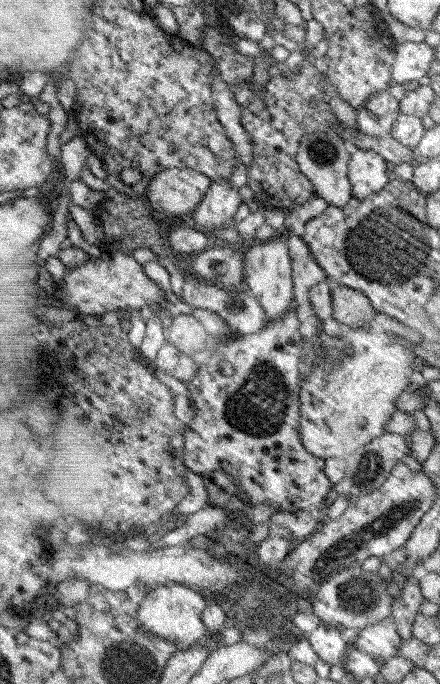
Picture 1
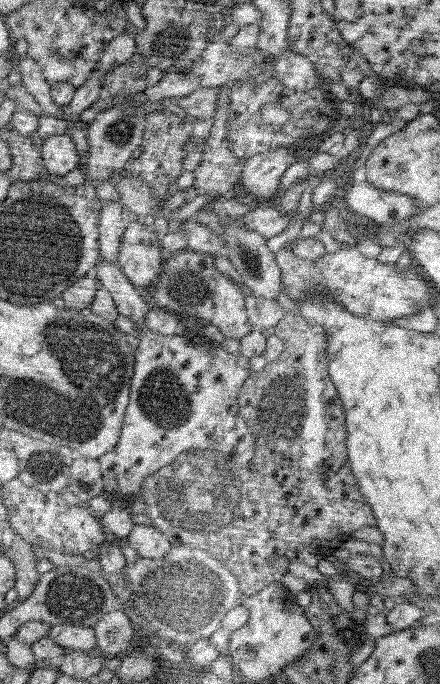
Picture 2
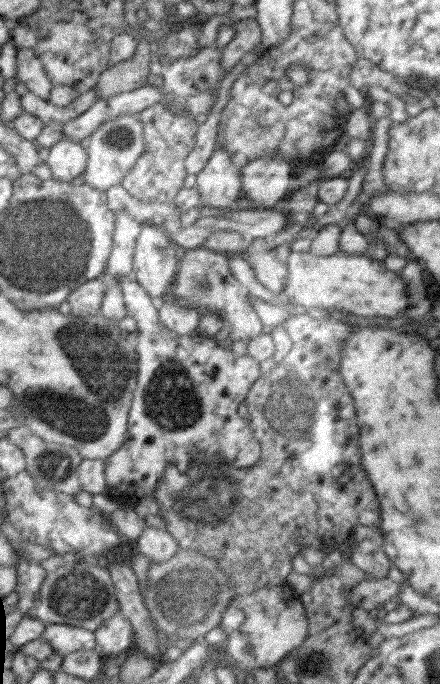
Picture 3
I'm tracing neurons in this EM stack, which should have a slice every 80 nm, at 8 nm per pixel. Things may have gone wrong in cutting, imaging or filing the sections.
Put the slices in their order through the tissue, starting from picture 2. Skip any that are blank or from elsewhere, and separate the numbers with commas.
2, 3, 1

